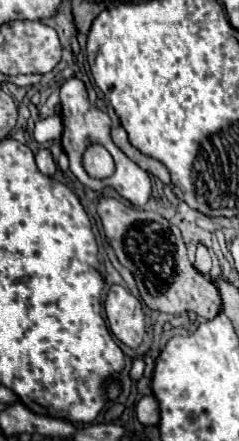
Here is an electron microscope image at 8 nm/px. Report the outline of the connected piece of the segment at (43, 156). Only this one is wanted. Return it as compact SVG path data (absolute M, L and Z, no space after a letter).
M39 149L37 155L35 155L35 163L37 163L37 169L43 173L43 175L55 175L57 171L57 165L49 153L49 149Z

